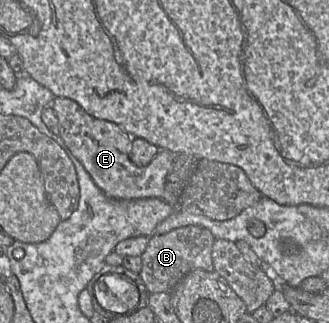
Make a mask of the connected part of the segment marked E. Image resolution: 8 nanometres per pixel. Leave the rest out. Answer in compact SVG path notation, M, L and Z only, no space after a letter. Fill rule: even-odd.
M55 97L50 106L59 121L59 136L108 198L132 200L162 197L176 154L159 150L147 166L138 167L130 159L133 138L117 124L89 115L78 103L68 98Z

